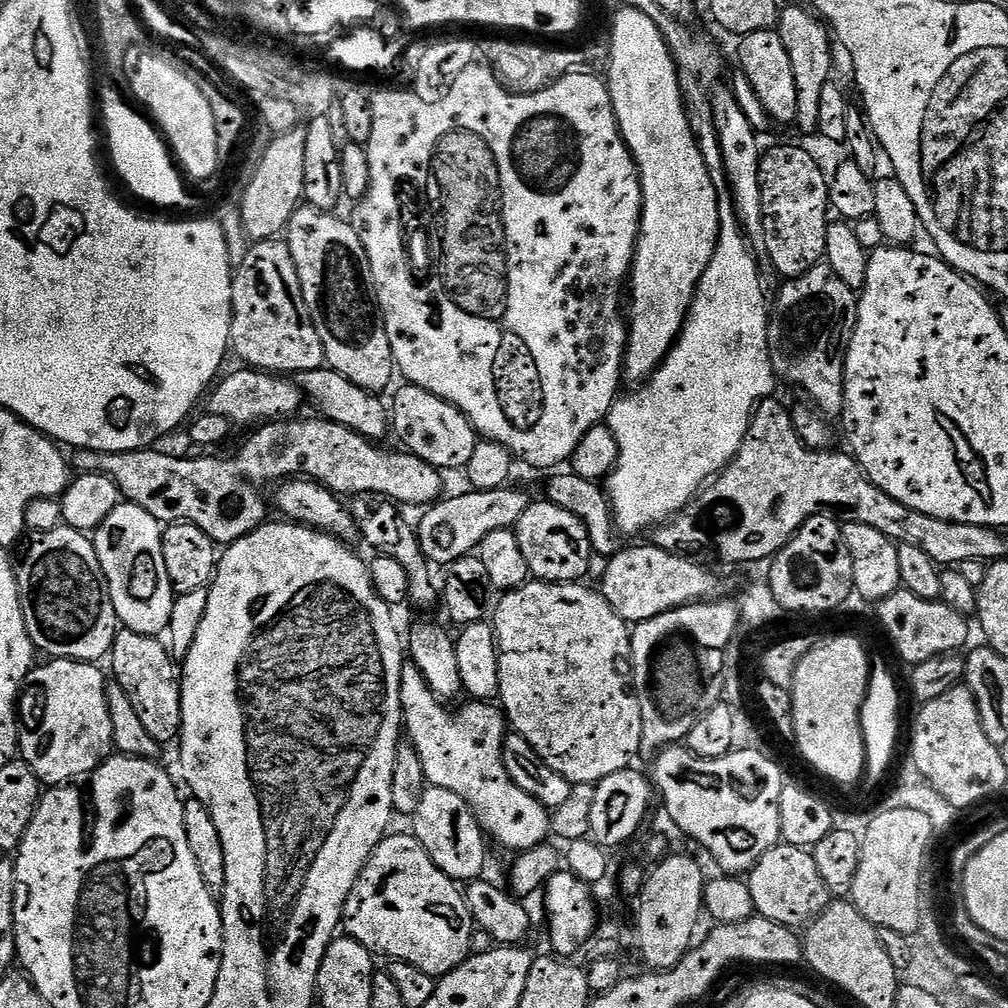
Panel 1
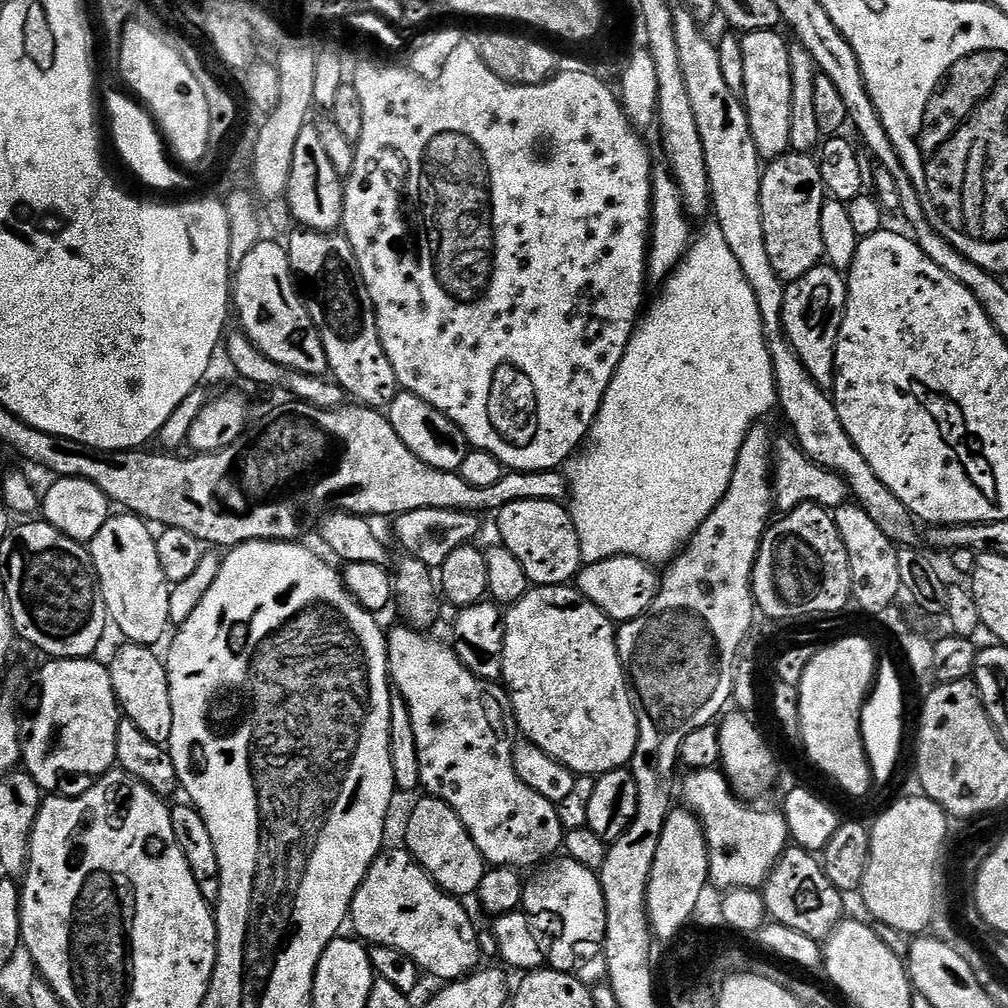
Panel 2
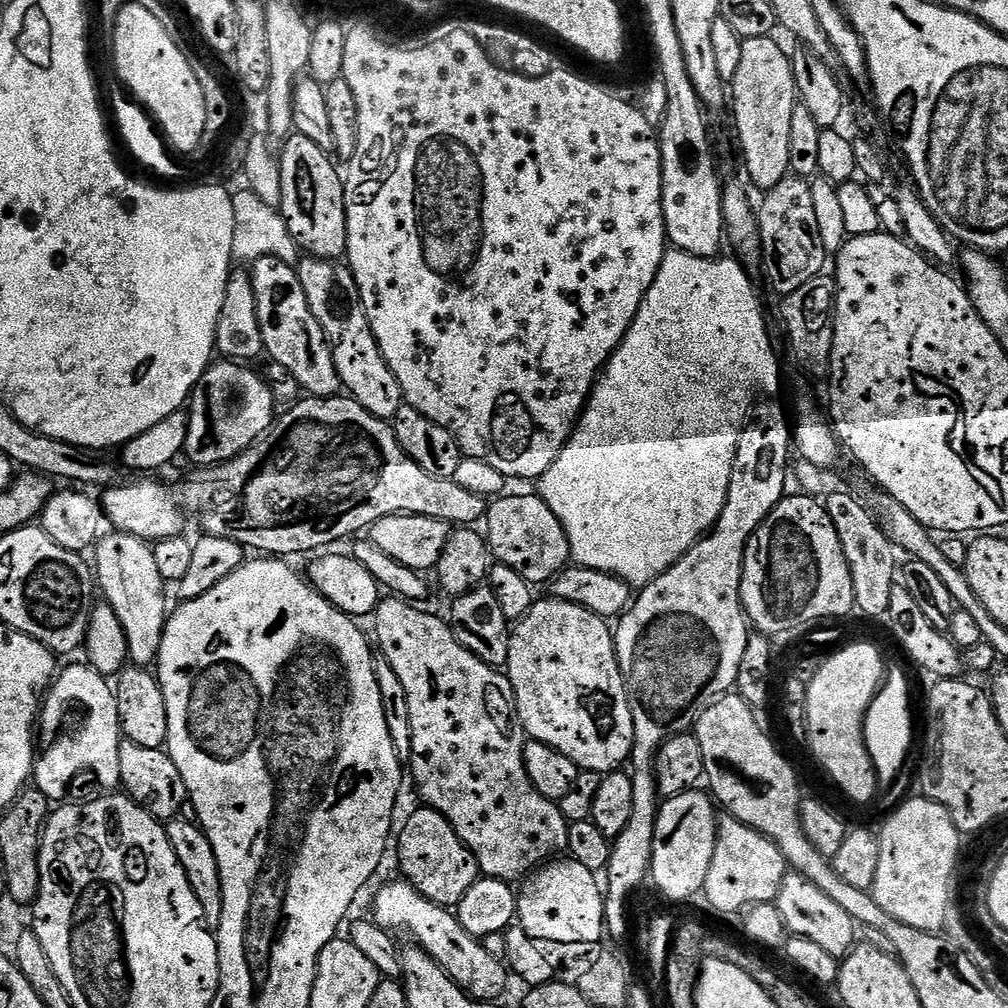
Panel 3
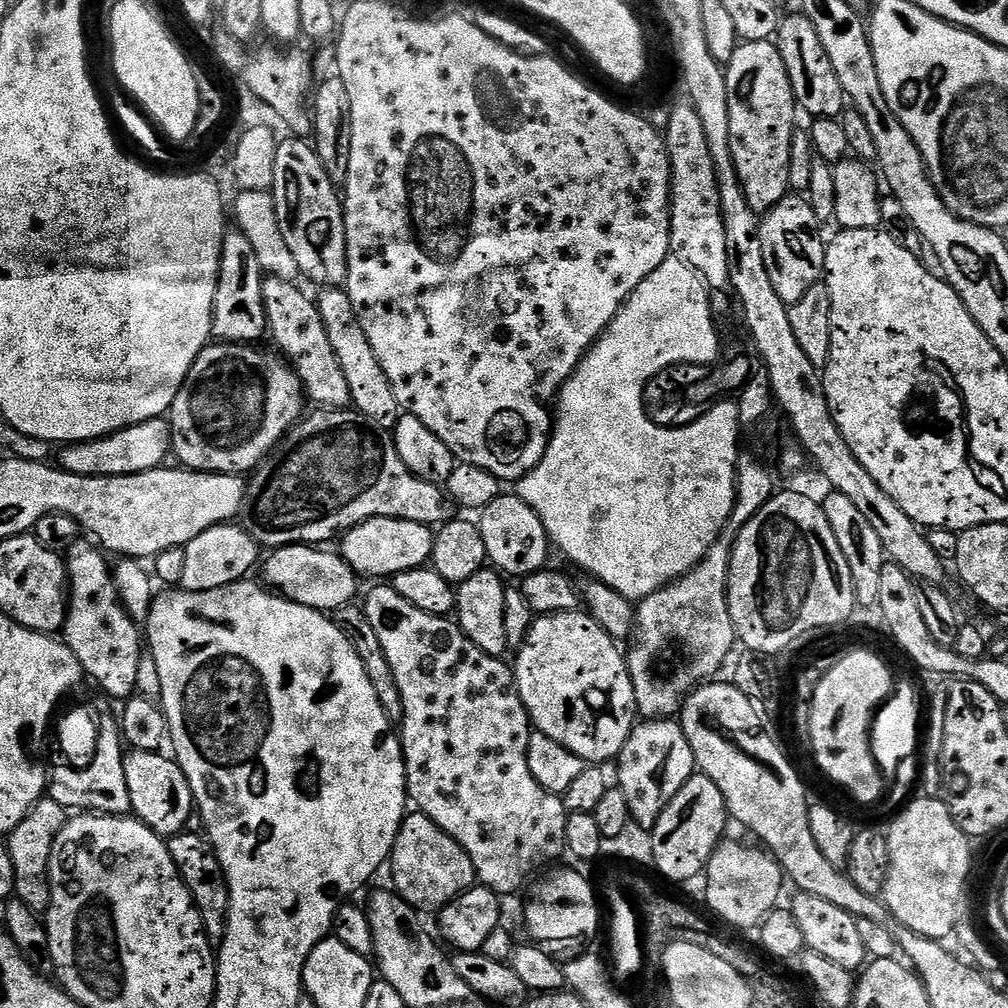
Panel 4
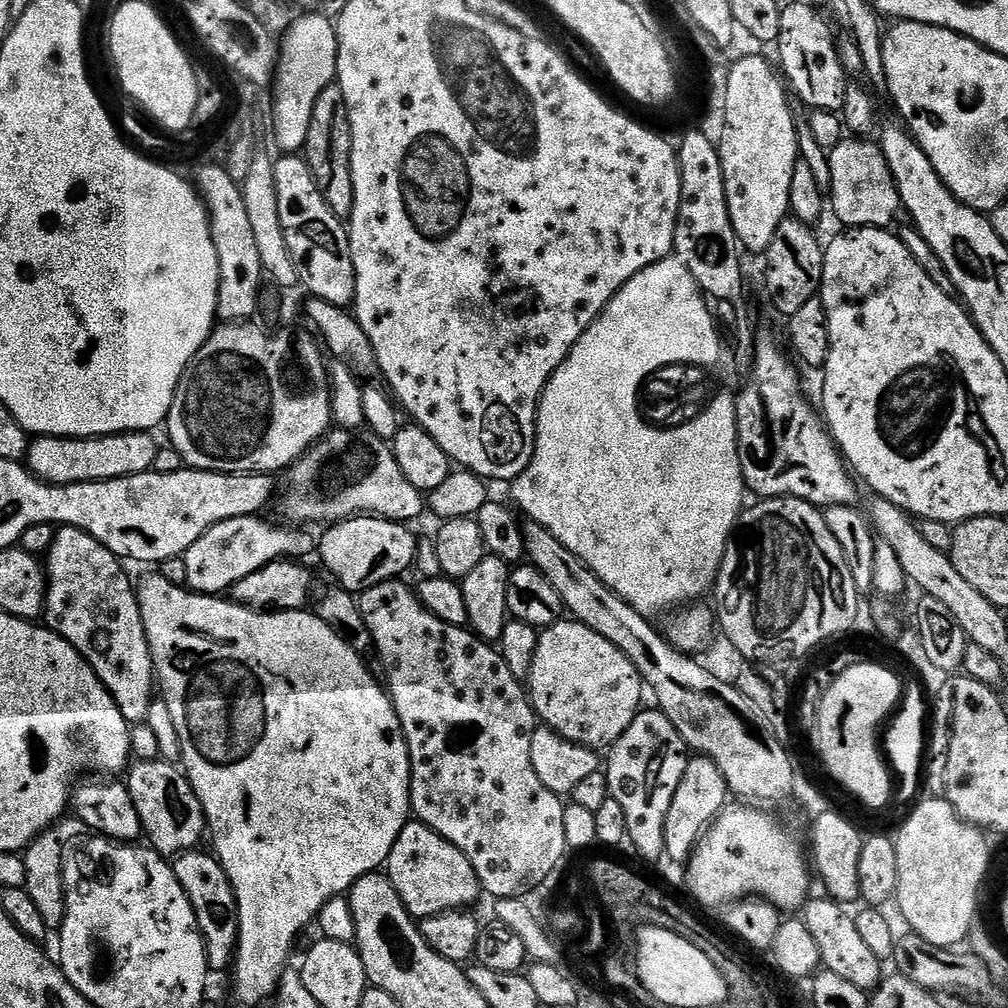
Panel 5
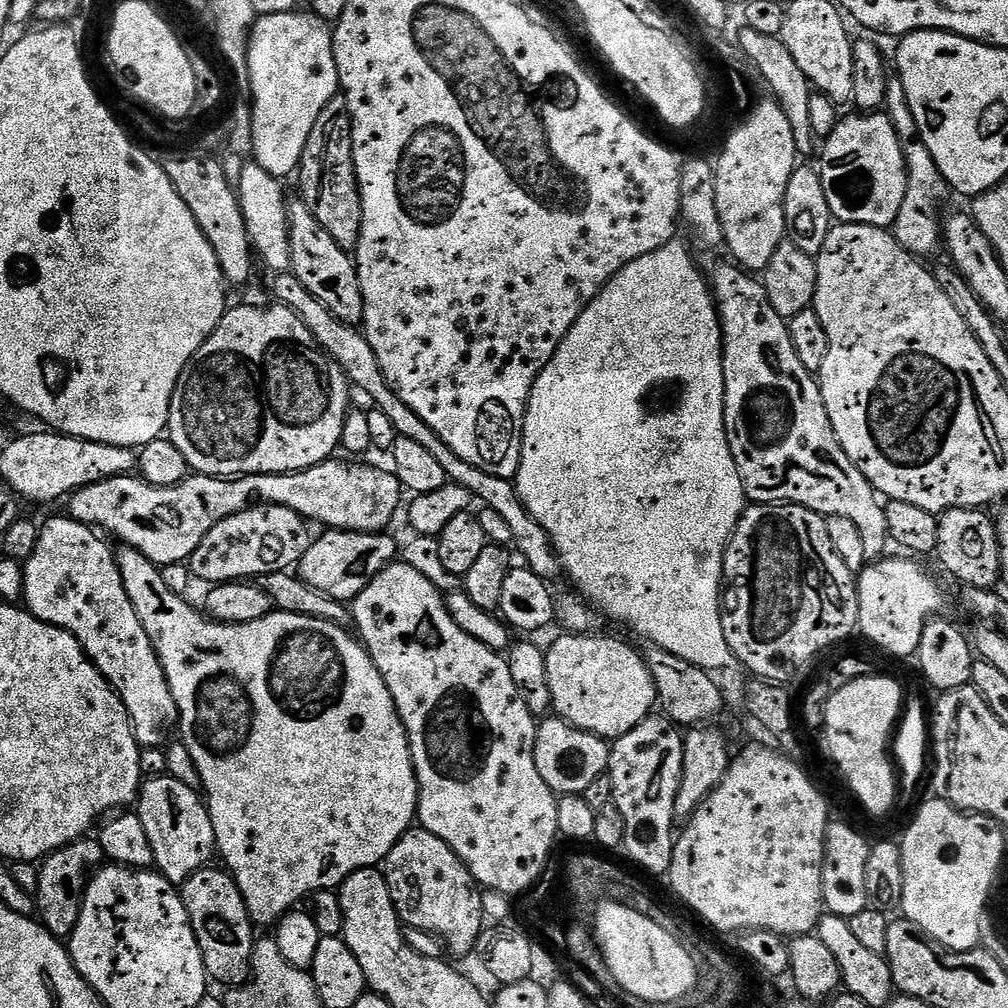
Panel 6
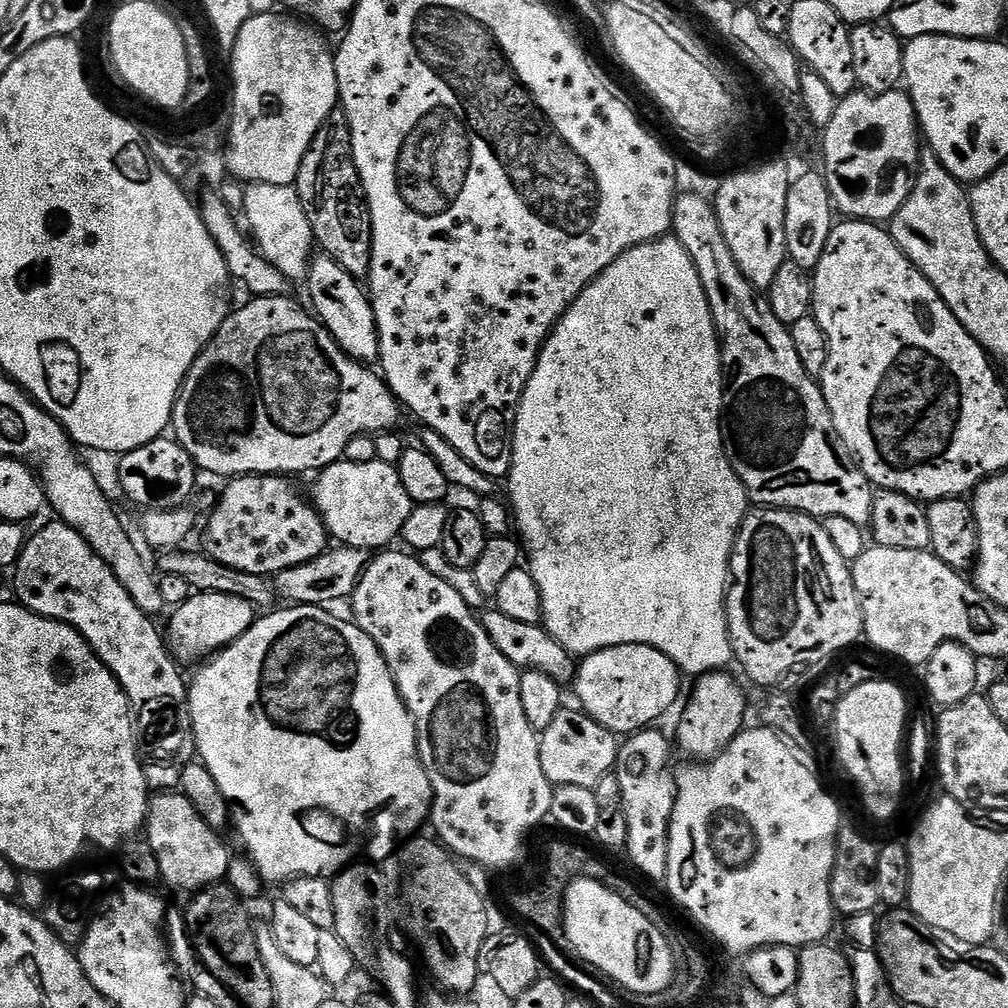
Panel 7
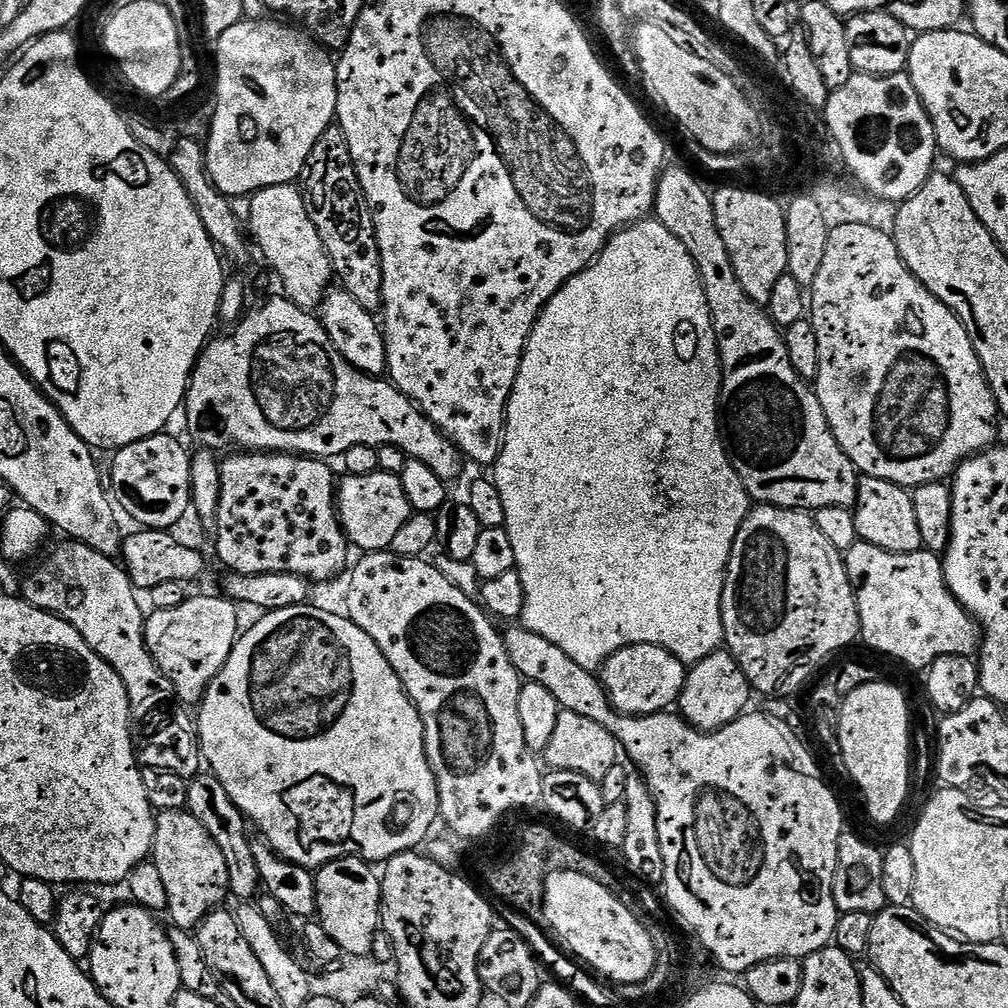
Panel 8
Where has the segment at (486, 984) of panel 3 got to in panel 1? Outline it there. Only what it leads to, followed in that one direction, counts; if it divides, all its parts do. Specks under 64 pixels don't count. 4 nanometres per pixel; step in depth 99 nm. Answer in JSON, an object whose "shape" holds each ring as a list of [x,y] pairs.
{"shape":[[[385,835],[372,851],[354,890],[350,890],[344,903],[343,931],[373,954],[381,952],[384,956],[393,956],[393,961],[414,966],[427,976],[441,978],[467,960],[471,953],[472,910],[461,885],[434,866],[430,854],[426,854],[422,842],[418,842],[415,835],[392,835]]]}

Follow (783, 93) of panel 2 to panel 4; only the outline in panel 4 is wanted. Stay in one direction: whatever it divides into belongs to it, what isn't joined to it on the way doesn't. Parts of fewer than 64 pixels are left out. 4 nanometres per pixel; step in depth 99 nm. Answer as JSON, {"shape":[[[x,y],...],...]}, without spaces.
{"shape":[[[772,40],[762,42],[741,42],[734,50],[732,59],[724,73],[726,90],[730,102],[730,150],[738,178],[744,187],[744,197],[752,211],[767,214],[784,196],[789,195],[790,158],[792,157],[792,137],[797,131],[796,95],[790,86],[790,74],[786,74],[786,62],[782,62],[779,47]]]}

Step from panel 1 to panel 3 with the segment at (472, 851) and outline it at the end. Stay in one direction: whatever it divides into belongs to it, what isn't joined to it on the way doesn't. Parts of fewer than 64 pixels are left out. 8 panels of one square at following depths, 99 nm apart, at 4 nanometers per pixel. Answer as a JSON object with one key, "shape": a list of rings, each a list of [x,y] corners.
{"shape":[[[420,806],[400,832],[399,875],[413,884],[430,902],[451,909],[481,878],[482,873],[476,864],[476,855],[458,838],[452,823],[442,813]]]}

